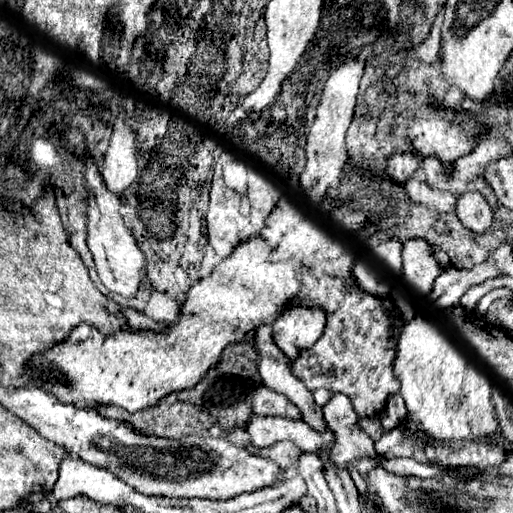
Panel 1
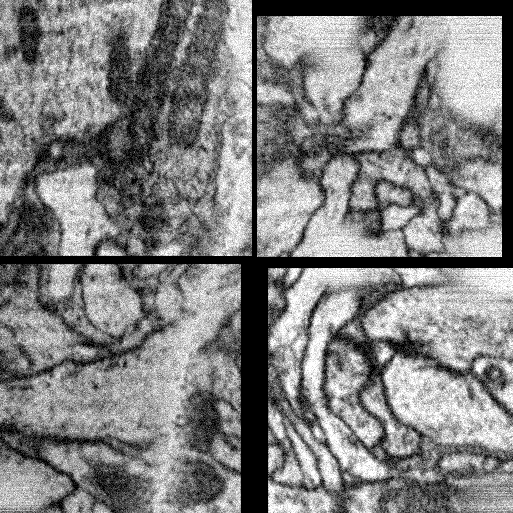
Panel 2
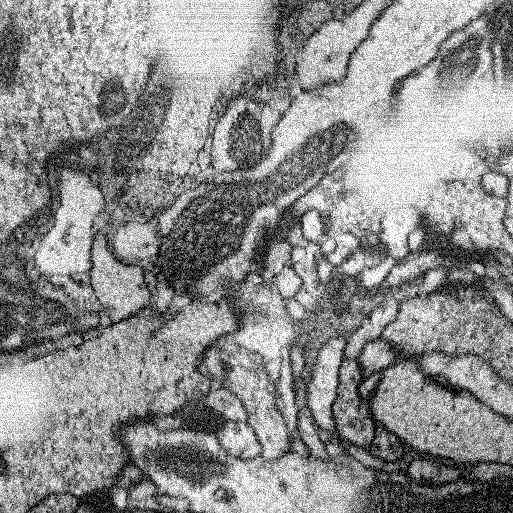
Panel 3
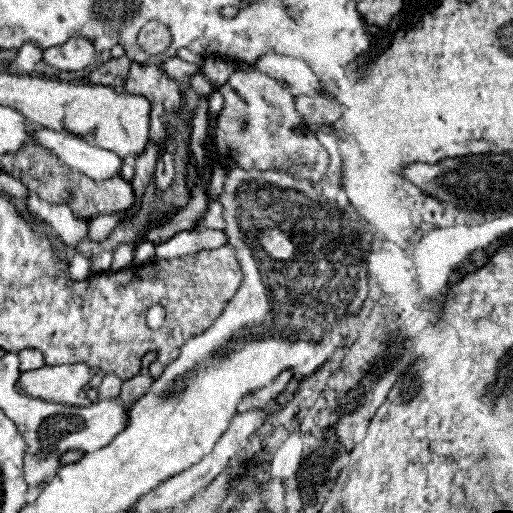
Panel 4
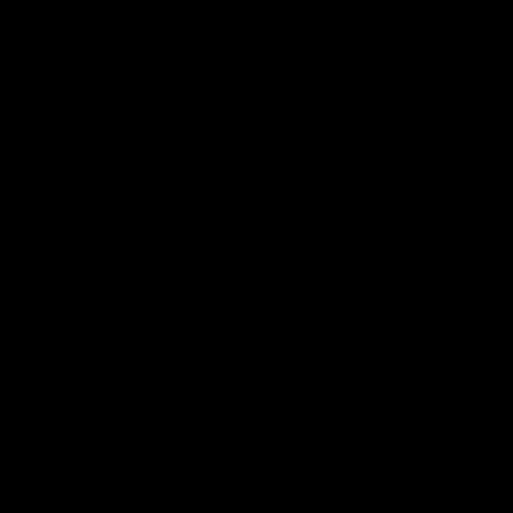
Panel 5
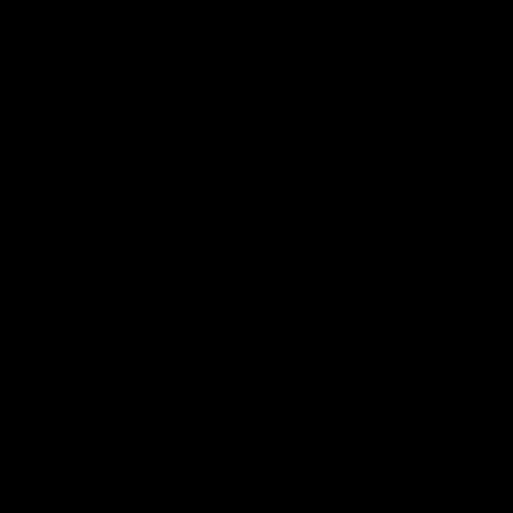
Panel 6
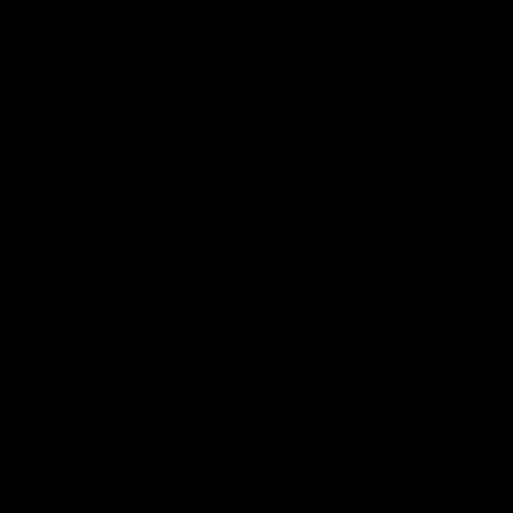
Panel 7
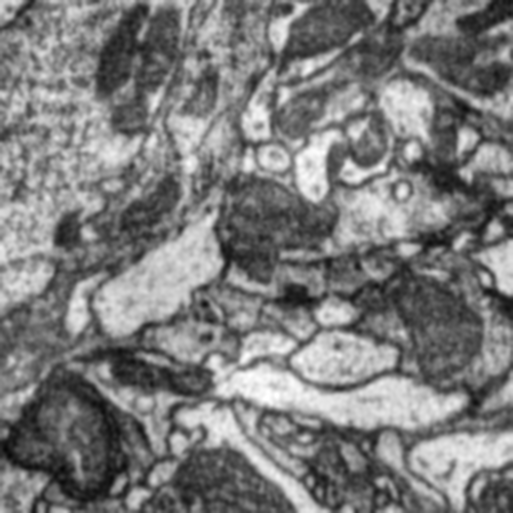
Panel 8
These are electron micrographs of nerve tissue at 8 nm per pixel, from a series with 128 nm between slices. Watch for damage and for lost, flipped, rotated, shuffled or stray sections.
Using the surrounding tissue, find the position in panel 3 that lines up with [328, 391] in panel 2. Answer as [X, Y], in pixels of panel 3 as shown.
[331, 390]

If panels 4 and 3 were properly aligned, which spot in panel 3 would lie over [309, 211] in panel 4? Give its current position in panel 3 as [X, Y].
[225, 300]

